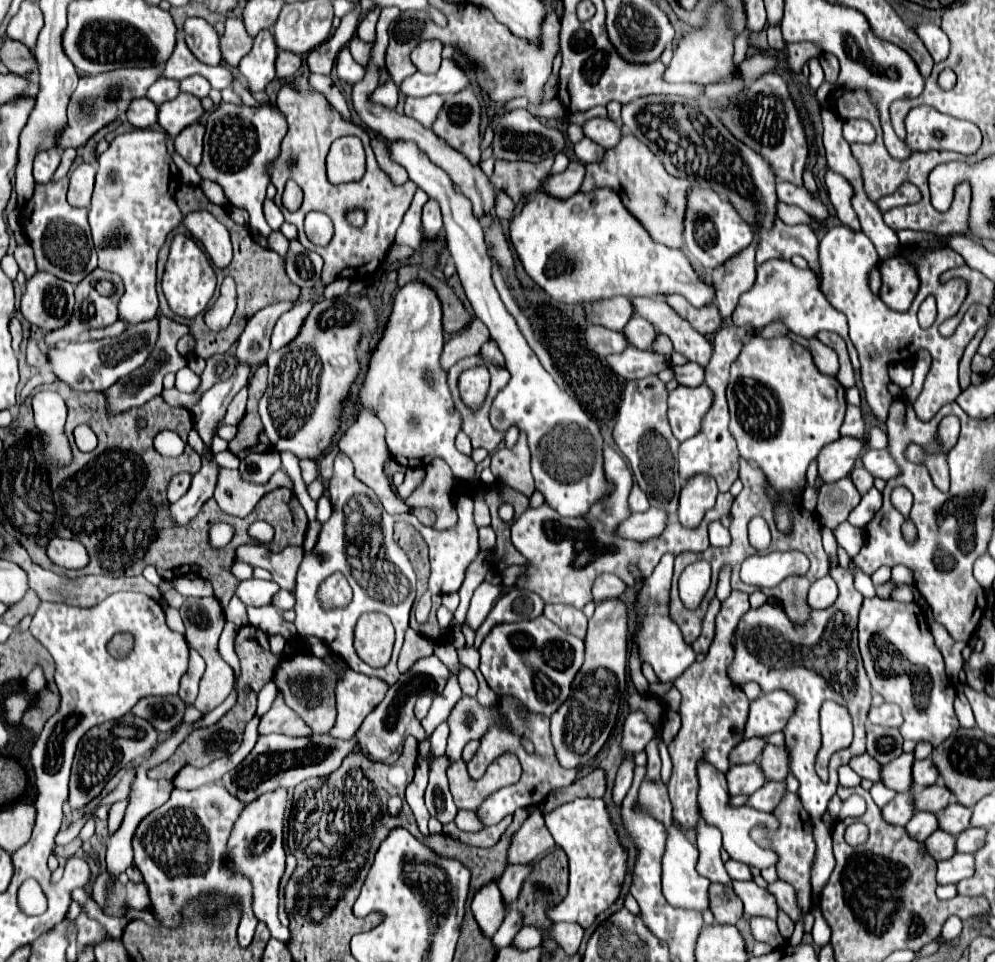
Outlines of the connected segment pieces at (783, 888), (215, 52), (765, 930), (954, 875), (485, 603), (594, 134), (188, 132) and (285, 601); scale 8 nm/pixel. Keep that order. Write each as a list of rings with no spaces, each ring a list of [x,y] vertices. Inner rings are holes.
[[[775,880],[771,884],[767,884],[767,890],[777,898],[777,904],[779,908],[783,908],[795,922],[799,920],[799,908],[797,908],[797,898],[795,898],[795,890],[791,884],[787,882],[781,882],[781,880]]]
[[[187,18],[185,20],[185,40],[189,50],[205,64],[219,66],[221,50],[217,30],[203,18]]]
[[[751,918],[749,920],[751,924],[751,932],[753,932],[753,938],[759,940],[759,942],[767,942],[769,946],[783,946],[783,936],[779,934],[779,928],[775,924],[773,918]]]
[[[955,854],[949,860],[937,862],[937,884],[957,884],[963,878],[971,878],[973,872],[973,854]]]
[[[483,582],[475,590],[475,594],[471,598],[471,604],[469,604],[469,610],[467,610],[467,618],[465,618],[465,624],[471,630],[477,630],[483,624],[483,620],[487,618],[489,610],[493,608],[493,604],[495,604],[495,600],[499,598],[501,592],[503,592],[501,586],[493,586],[489,582]]]
[[[591,118],[583,124],[583,136],[603,148],[613,148],[621,138],[621,126],[609,118]]]
[[[191,124],[175,138],[175,152],[183,160],[187,160],[191,166],[199,166],[199,162],[201,162],[203,134],[205,134],[205,126]]]
[[[279,590],[277,594],[275,594],[275,598],[273,598],[273,606],[277,608],[277,610],[291,610],[293,606],[295,606],[295,598],[287,592],[287,590]]]

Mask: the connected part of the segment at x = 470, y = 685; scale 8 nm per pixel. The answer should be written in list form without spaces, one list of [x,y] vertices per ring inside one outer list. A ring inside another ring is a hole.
[[[461,666],[461,670],[459,670],[459,684],[461,684],[463,694],[467,694],[467,696],[475,696],[477,694],[477,678],[475,678],[473,670]]]

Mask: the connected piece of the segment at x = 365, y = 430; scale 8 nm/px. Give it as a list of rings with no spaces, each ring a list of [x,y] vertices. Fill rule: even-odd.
[[[363,412],[345,432],[345,436],[339,440],[339,449],[345,452],[355,466],[355,478],[361,480],[363,484],[367,484],[381,500],[383,508],[389,514],[399,514],[399,512],[407,512],[409,506],[395,494],[395,488],[391,484],[391,480],[385,474],[385,466],[387,462],[391,462],[391,452],[385,444],[385,426],[381,424],[381,420],[369,412]]]

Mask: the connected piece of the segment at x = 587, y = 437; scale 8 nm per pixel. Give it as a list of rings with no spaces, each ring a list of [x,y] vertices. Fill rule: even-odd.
[[[385,140],[389,158],[401,164],[409,178],[437,200],[443,212],[443,224],[447,232],[447,248],[457,266],[457,274],[465,288],[465,294],[473,306],[477,318],[489,328],[491,338],[497,342],[499,350],[505,356],[505,368],[511,374],[511,380],[491,404],[491,424],[499,432],[507,432],[511,426],[517,426],[527,434],[527,444],[531,450],[531,474],[535,478],[535,488],[543,494],[545,504],[555,512],[567,518],[579,518],[587,510],[607,498],[613,486],[603,474],[603,436],[595,420],[587,416],[577,400],[573,400],[563,388],[557,386],[553,376],[541,366],[539,358],[523,338],[515,318],[503,306],[499,292],[491,280],[491,260],[487,246],[481,234],[479,220],[473,216],[471,202],[453,190],[453,182],[445,170],[429,162],[427,154],[419,150],[415,142]]]

